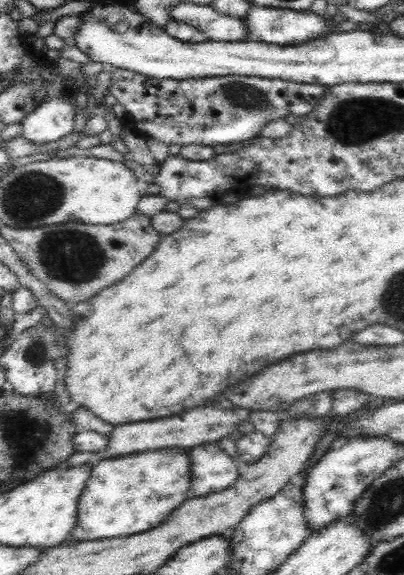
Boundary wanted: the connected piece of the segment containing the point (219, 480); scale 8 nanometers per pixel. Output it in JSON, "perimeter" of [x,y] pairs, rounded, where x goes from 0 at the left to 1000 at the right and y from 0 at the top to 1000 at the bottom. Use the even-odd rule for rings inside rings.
{"perimeter":[[[505,769],[473,777],[470,795],[475,847],[465,864],[554,854],[584,840],[592,830],[579,800],[545,783],[532,769]]]}

